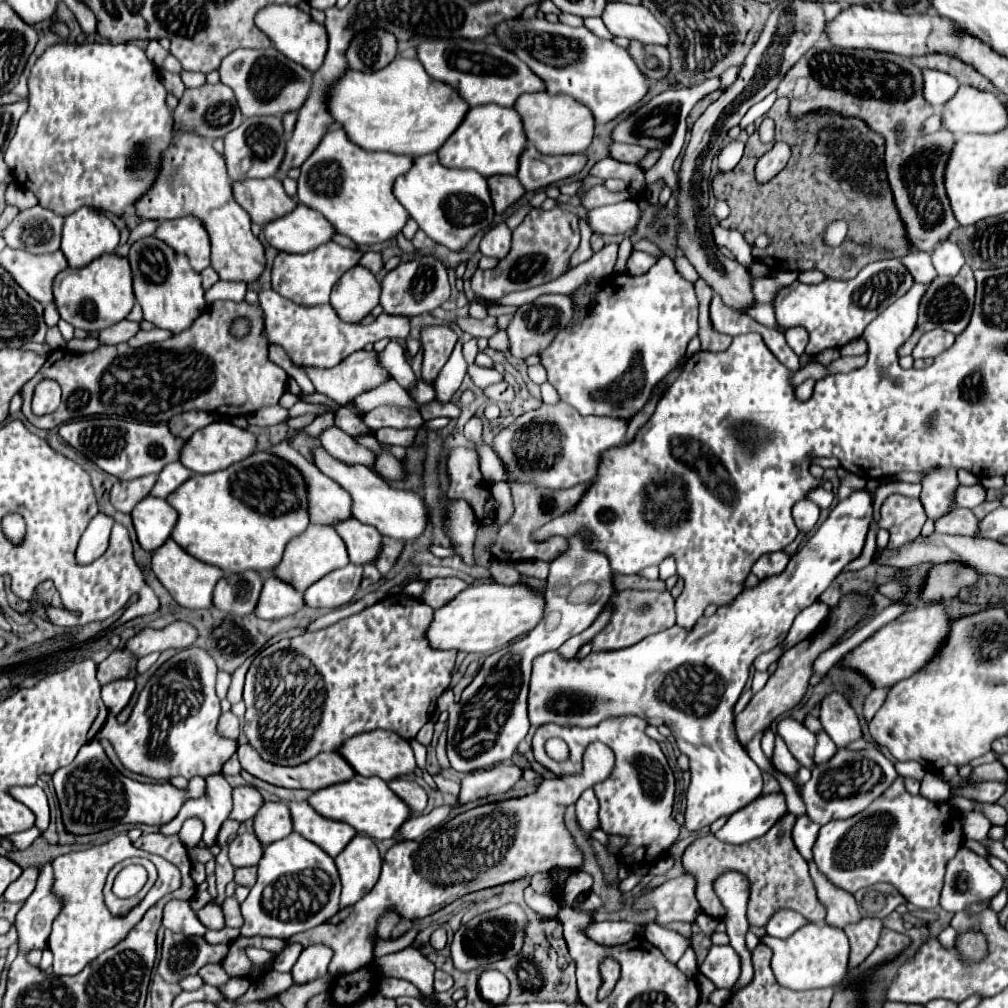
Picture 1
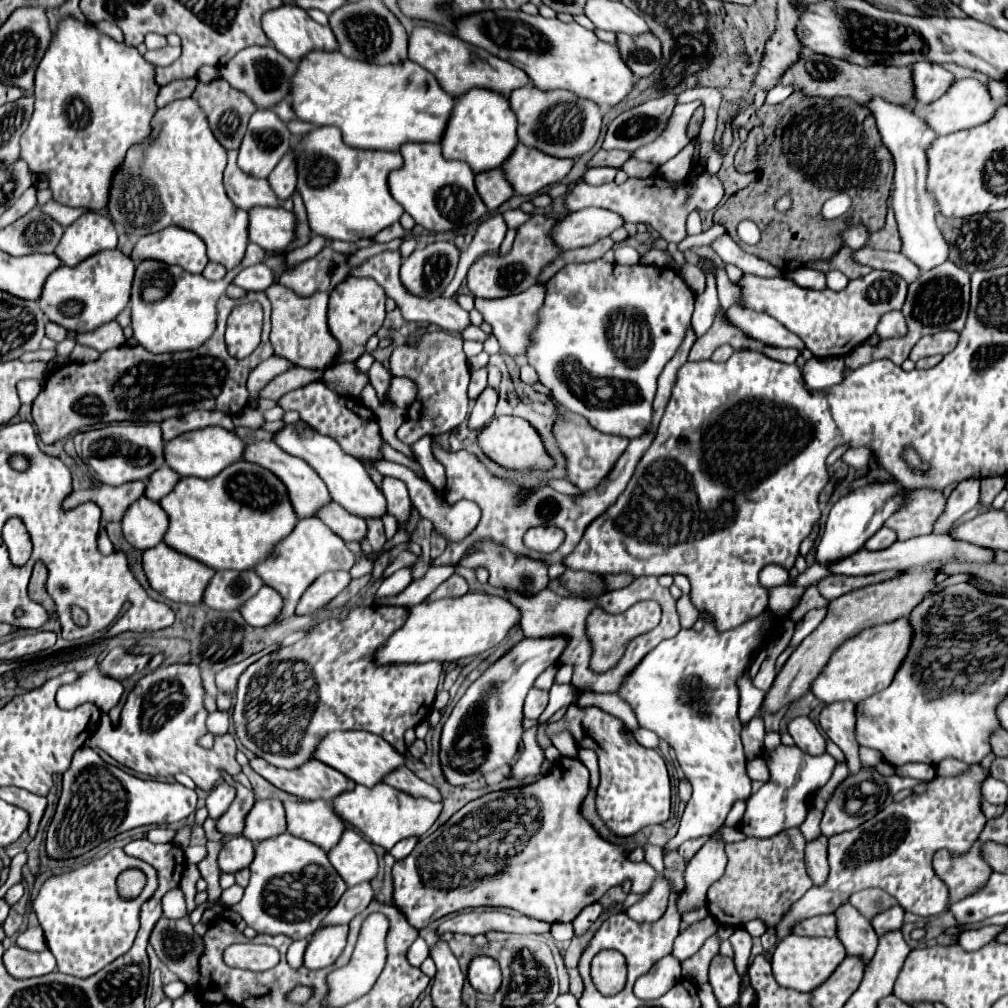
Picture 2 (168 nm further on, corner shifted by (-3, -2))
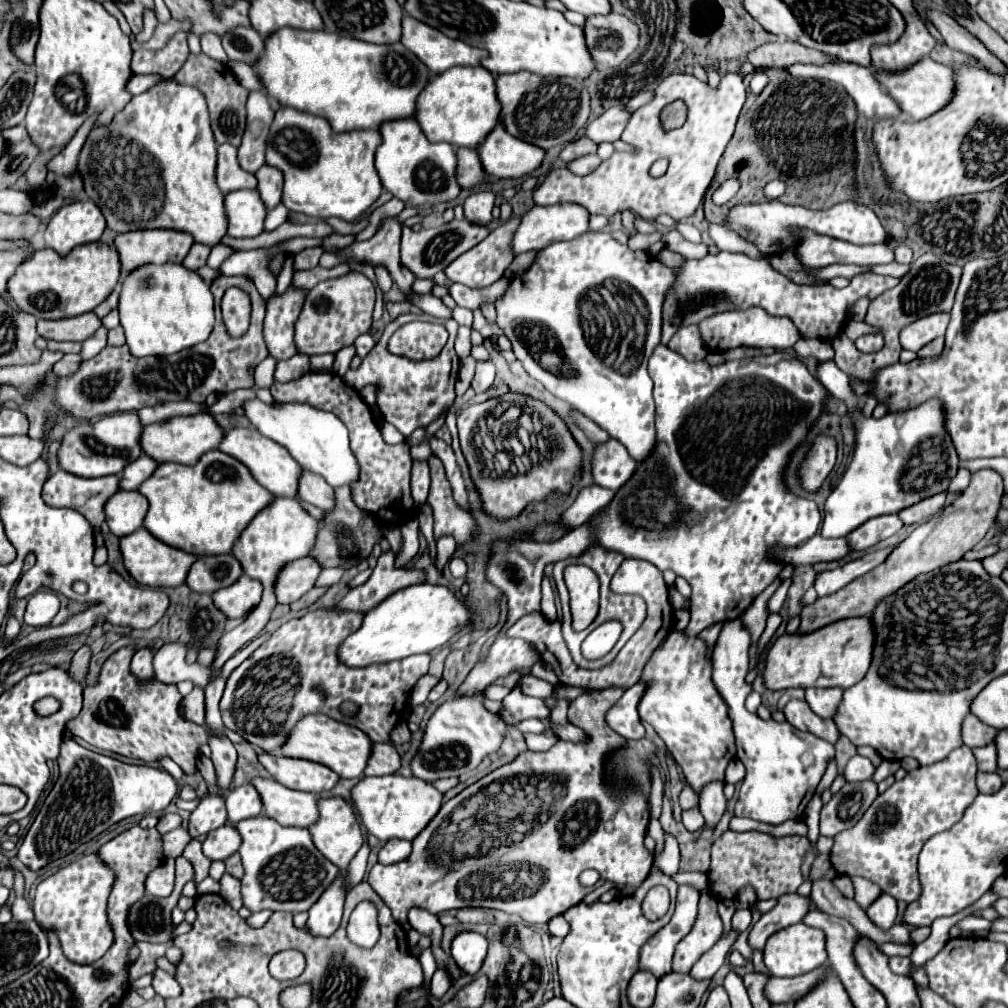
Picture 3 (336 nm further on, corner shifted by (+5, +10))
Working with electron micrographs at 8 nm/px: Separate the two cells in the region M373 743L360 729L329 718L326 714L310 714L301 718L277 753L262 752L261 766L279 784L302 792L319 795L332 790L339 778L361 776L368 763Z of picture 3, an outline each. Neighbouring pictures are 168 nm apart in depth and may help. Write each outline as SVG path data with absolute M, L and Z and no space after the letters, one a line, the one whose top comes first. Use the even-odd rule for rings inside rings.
M310 714L295 724L288 734L287 742L284 742L278 752L285 758L323 764L339 778L355 779L364 773L372 746L373 743L360 729L333 720L326 714Z
M262 752L259 759L271 778L292 790L319 795L332 790L339 782L339 776L323 764L285 758L279 752Z

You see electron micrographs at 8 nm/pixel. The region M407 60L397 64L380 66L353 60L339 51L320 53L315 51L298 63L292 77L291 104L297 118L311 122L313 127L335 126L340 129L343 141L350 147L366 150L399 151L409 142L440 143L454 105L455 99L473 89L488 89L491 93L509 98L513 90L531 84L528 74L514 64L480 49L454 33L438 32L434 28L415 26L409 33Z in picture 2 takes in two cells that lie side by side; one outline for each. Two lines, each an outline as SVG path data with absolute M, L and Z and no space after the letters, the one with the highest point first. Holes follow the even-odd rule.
M415 26L409 33L407 59L423 66L433 74L441 89L454 99L460 99L463 94L473 89L488 89L491 93L509 98L513 90L531 84L528 74L514 64L480 49L464 39L456 37L454 33L438 32L434 28Z
M339 51L308 54L298 63L290 94L292 109L300 121L311 122L313 127L338 127L348 146L380 151L399 151L409 142L440 143L456 105L454 97L441 89L433 74L412 60L380 66L353 60Z

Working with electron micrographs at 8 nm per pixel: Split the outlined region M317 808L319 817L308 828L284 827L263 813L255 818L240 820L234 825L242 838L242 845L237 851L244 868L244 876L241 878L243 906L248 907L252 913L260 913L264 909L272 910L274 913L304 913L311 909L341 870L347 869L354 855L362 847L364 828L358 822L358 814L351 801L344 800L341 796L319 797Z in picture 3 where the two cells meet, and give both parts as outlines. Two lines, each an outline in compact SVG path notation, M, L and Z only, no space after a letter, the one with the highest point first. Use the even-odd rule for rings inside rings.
M332 796L330 798L319 797L317 808L319 817L314 824L307 828L312 835L316 849L332 862L332 865L336 865L340 871L347 869L350 861L354 859L354 855L357 854L364 842L364 836L362 835L364 828L358 822L355 807L353 807L351 801L344 800L341 796Z
M263 813L255 818L240 820L234 827L242 838L242 845L237 851L240 853L244 868L244 876L241 878L243 906L248 907L252 913L260 913L264 909L272 910L274 913L304 913L315 905L318 898L341 872L316 849L307 828L281 826Z

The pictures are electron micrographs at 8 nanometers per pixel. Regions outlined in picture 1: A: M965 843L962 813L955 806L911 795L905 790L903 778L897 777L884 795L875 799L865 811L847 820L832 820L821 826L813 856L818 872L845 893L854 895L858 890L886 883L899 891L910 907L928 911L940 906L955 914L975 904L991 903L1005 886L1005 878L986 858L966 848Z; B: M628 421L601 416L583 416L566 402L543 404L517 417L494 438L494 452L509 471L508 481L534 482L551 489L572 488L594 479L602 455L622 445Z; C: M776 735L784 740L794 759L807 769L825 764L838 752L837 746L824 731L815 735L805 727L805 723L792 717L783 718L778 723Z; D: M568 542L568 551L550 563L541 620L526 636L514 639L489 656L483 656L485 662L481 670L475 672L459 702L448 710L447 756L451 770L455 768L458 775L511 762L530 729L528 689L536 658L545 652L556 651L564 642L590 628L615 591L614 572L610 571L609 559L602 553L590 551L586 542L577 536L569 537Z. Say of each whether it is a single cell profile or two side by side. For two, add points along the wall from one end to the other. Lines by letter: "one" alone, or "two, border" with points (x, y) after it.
A: two, border (964, 843), (946, 864), (943, 884), (939, 894), (940, 905)
B: one
C: two, border (816, 735), (816, 744), (813, 751), (814, 765)
D: one

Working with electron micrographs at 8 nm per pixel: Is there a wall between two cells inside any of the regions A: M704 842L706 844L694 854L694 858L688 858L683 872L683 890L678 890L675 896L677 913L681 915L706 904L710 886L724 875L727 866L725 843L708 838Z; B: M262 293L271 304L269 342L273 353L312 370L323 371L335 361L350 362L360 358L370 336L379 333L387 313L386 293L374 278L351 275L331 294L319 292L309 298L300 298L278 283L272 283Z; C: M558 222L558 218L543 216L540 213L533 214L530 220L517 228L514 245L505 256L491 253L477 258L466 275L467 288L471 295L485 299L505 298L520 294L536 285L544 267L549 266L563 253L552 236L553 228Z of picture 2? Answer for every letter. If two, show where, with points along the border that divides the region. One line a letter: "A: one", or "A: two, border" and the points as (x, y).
A: one
B: two, border (329, 295), (327, 326), (339, 343), (337, 360)
C: one

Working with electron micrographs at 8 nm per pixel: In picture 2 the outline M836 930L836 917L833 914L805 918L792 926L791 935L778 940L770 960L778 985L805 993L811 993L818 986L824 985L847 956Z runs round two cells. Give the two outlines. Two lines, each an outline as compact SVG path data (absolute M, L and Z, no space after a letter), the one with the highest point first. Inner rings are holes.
M833 914L805 918L791 927L791 935L802 937L831 937L836 935L836 917Z
M789 935L778 940L770 963L774 979L779 986L800 992L811 993L818 986L824 985L847 953L837 935L826 937L802 937Z

